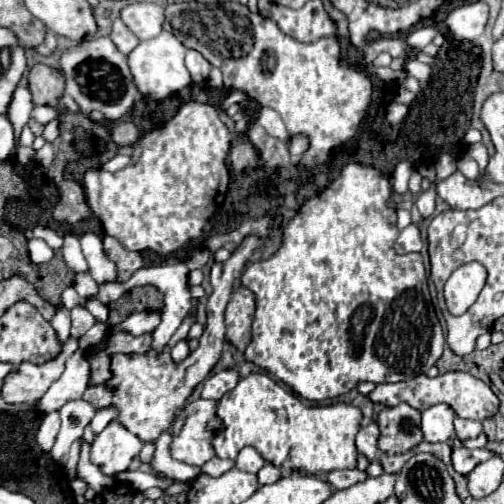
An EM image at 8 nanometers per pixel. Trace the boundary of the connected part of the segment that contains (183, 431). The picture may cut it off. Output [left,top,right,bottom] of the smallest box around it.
[171,399,223,467]

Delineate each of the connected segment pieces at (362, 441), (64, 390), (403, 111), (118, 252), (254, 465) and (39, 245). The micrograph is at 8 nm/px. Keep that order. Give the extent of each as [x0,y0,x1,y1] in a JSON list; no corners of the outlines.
[[355,421,379,461],[37,349,91,413],[387,105,407,123],[103,237,143,281],[235,447,265,473],[29,237,53,263]]

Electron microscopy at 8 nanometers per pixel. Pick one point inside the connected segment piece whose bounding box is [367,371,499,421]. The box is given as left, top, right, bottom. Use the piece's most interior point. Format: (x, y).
(472, 399)

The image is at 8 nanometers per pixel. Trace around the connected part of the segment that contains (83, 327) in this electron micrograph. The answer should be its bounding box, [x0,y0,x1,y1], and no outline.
[71,305,97,339]

